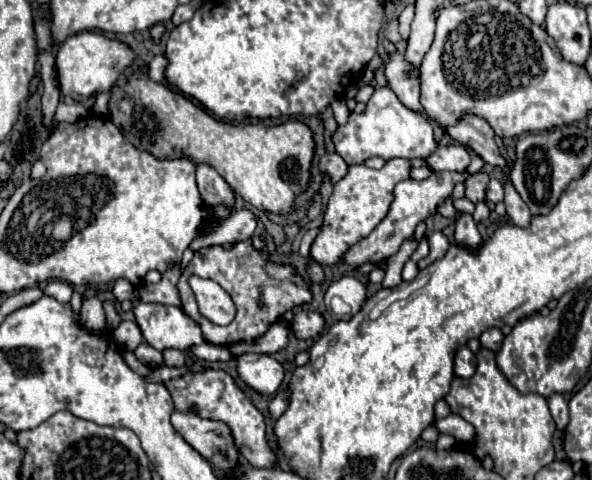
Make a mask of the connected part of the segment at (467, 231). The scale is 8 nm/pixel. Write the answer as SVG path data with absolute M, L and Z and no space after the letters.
M462 214L458 220L456 220L456 242L464 248L468 248L470 252L474 252L476 248L480 248L482 244L482 236L476 228L476 222L472 220L472 216L468 214Z

